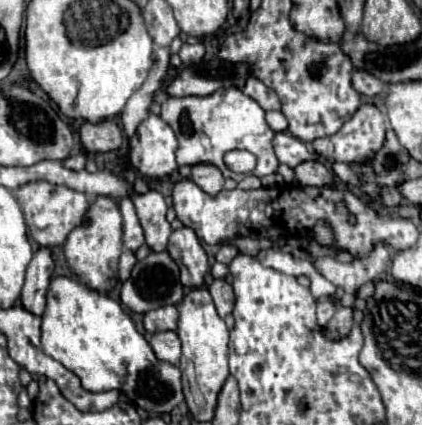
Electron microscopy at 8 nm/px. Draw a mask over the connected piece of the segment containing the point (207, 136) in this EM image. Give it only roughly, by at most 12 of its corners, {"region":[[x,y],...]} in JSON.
{"region":[[240,89],[162,103],[178,137],[178,165],[224,153],[258,157],[256,177],[276,173],[274,131]]}

